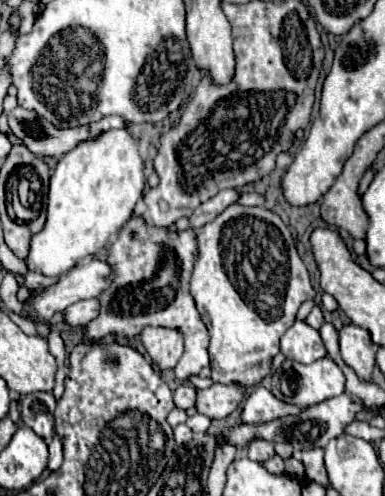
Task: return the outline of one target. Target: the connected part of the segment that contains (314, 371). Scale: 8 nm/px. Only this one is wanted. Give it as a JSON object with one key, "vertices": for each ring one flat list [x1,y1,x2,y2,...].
{"vertices":[[328,356,312,362,312,364,298,364,294,360,284,360,284,364,272,372,272,394,280,398,282,402,296,404,302,408,308,408,310,404,320,404,322,400,340,396,344,392,344,374,336,366,336,362]]}

